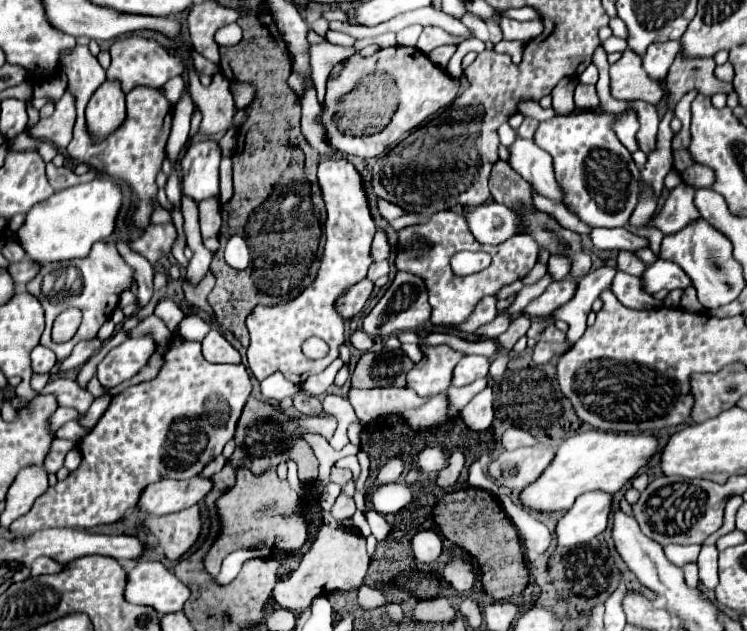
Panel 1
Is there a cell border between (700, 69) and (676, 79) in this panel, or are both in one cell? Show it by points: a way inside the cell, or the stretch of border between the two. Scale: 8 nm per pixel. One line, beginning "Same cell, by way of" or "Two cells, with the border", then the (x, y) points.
Same cell, by way of (688, 73)

